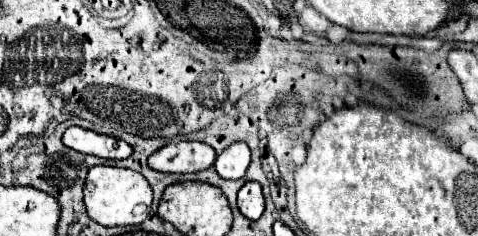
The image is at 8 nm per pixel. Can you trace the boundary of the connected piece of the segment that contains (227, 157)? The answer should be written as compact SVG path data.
M235 143L235 145L229 145L213 163L215 171L219 177L223 179L241 179L249 167L249 161L251 161L251 151L245 143Z

